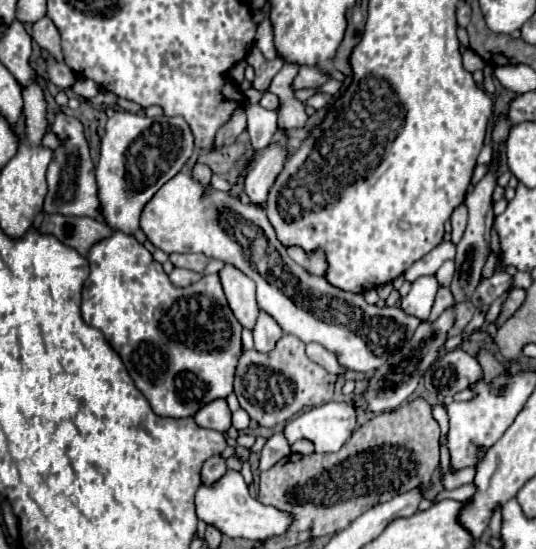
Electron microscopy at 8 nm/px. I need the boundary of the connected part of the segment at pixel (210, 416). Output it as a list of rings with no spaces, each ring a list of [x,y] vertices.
[[[218,398],[216,402],[208,402],[208,406],[202,406],[196,414],[194,420],[202,428],[212,428],[218,432],[226,432],[230,428],[230,408],[226,400]]]

